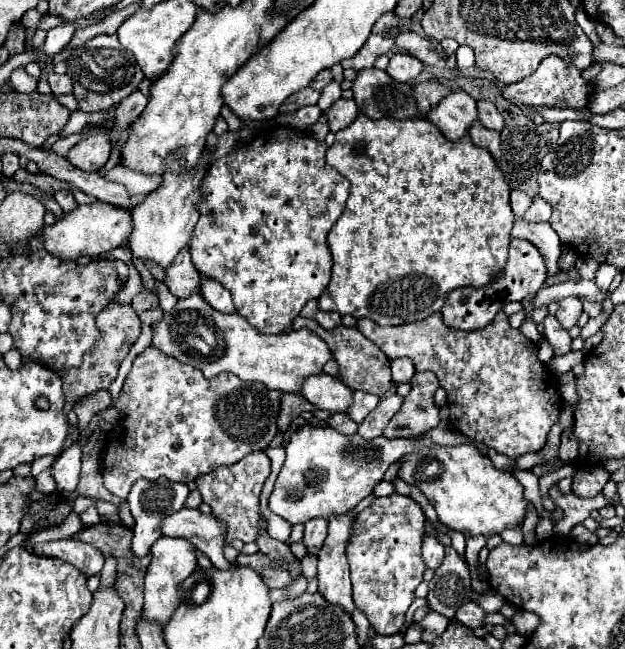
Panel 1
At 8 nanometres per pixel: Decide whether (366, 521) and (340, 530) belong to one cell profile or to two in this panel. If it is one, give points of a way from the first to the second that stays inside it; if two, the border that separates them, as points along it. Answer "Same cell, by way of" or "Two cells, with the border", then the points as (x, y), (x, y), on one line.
Two cells, with the border (356, 516), (353, 527), (351, 527), (351, 536), (346, 546), (352, 596), (356, 608)

